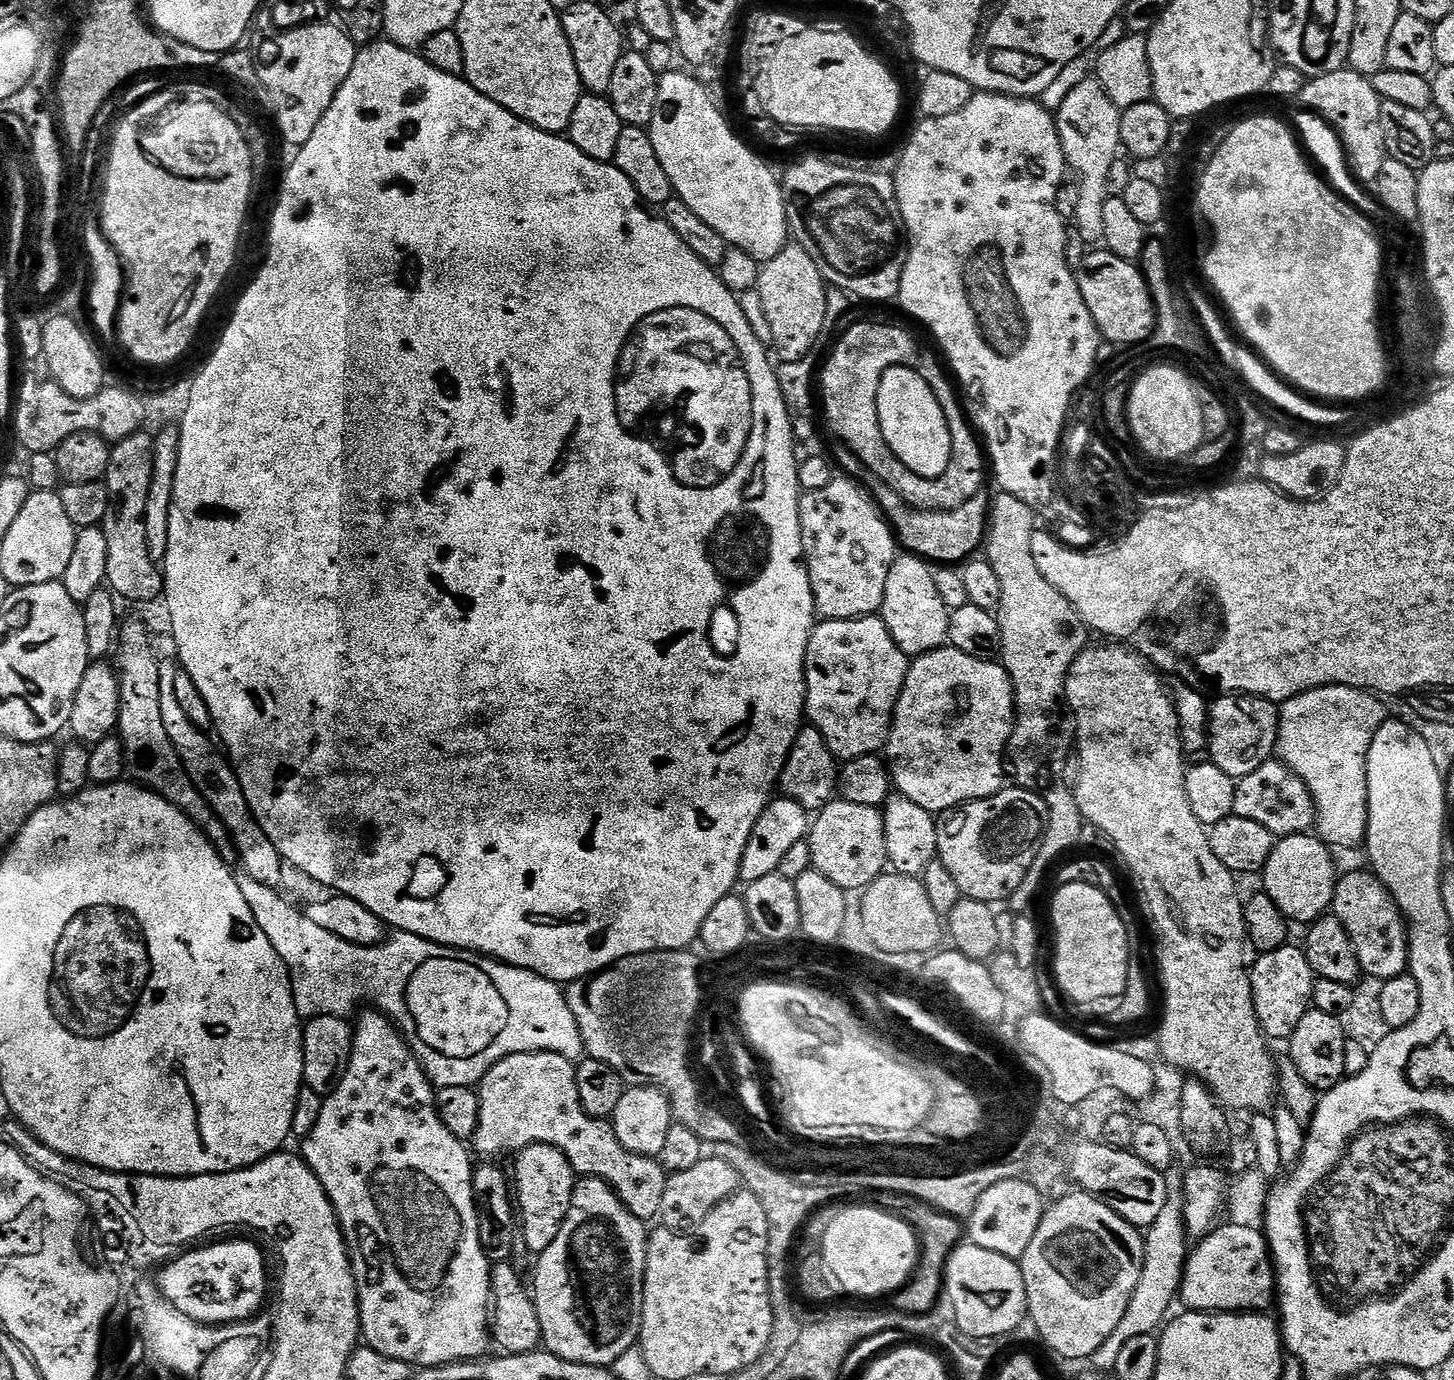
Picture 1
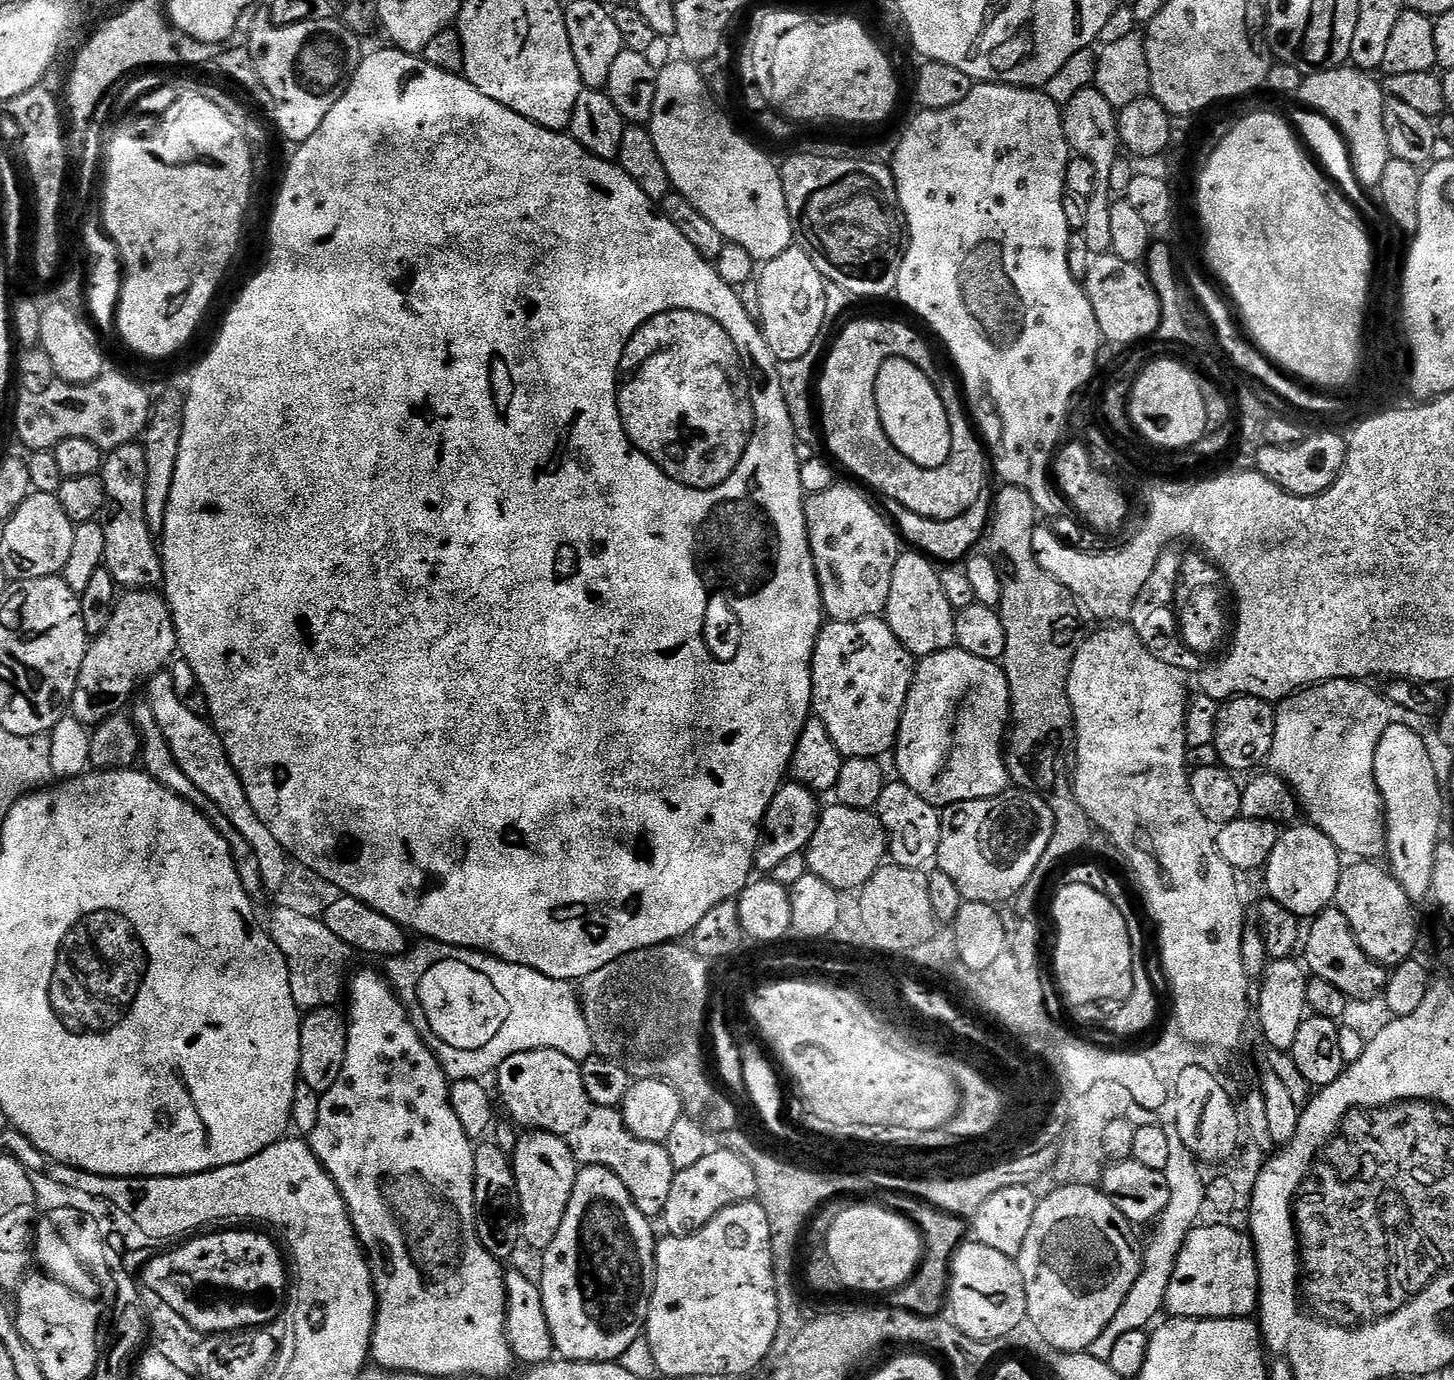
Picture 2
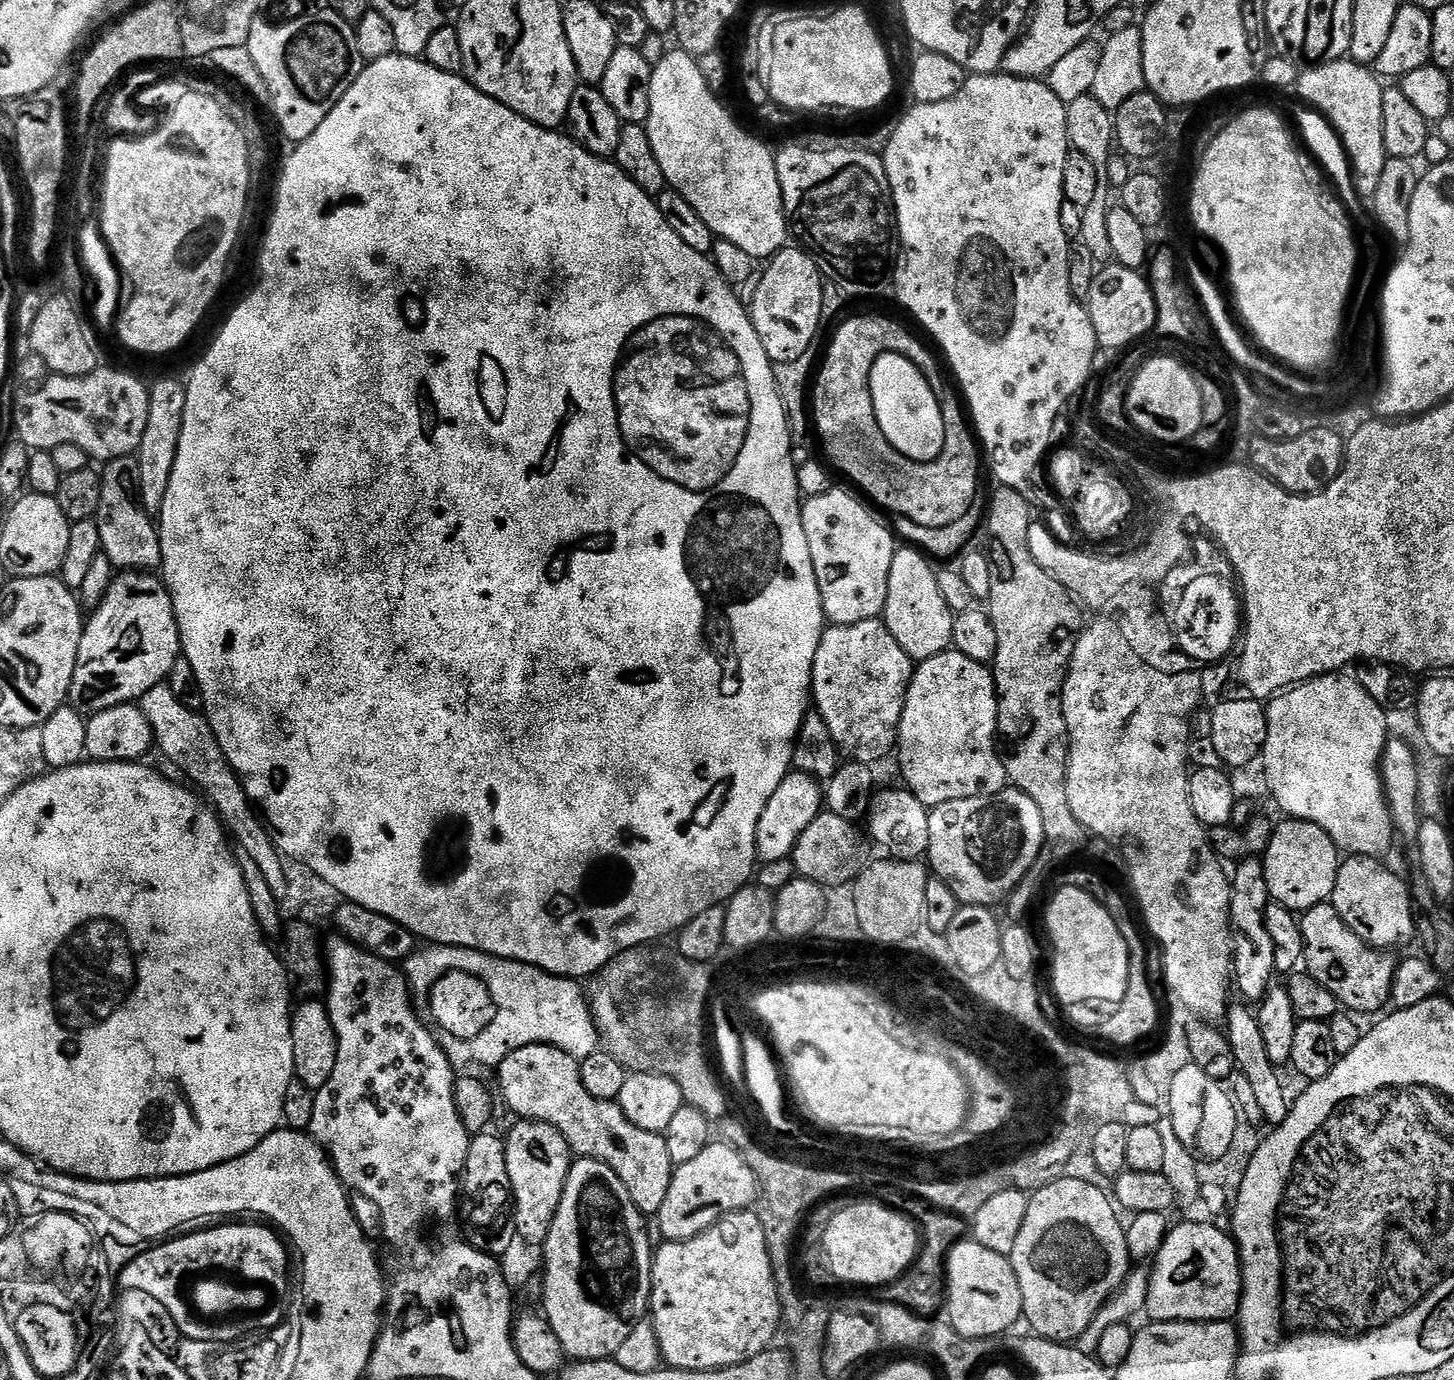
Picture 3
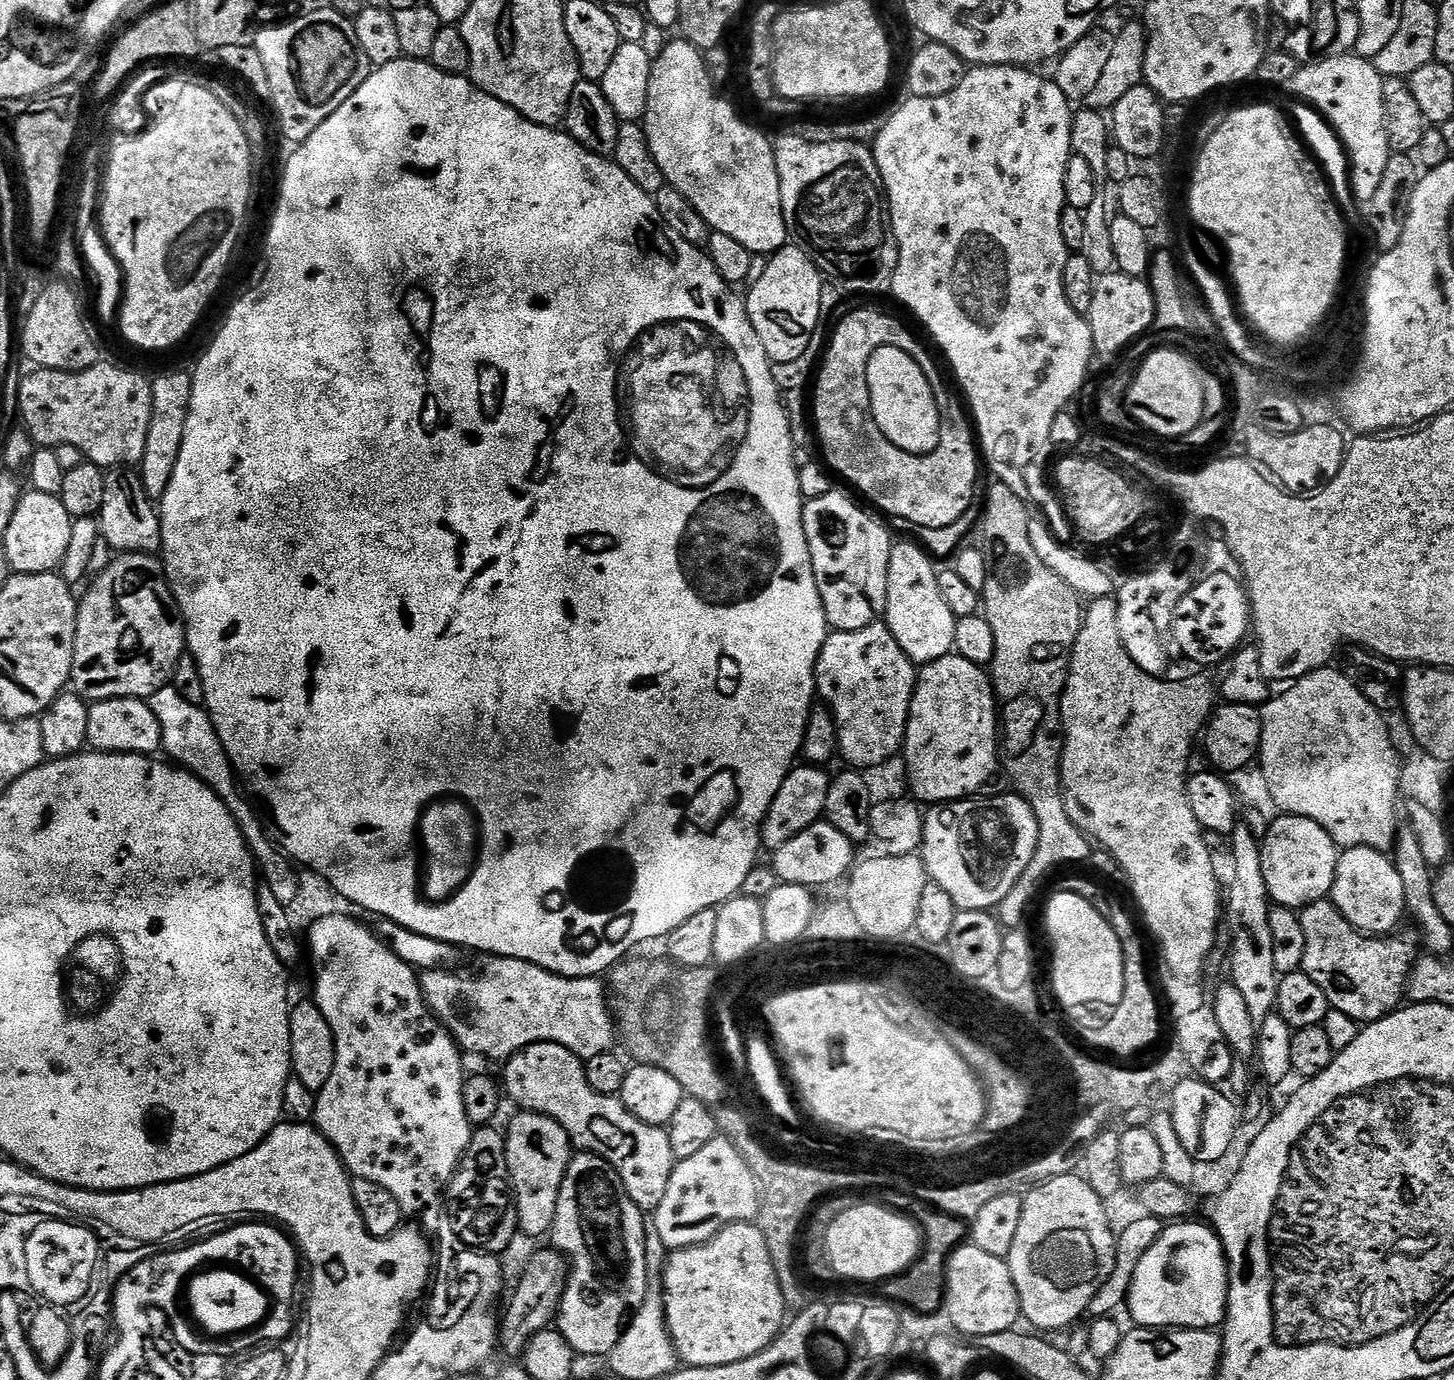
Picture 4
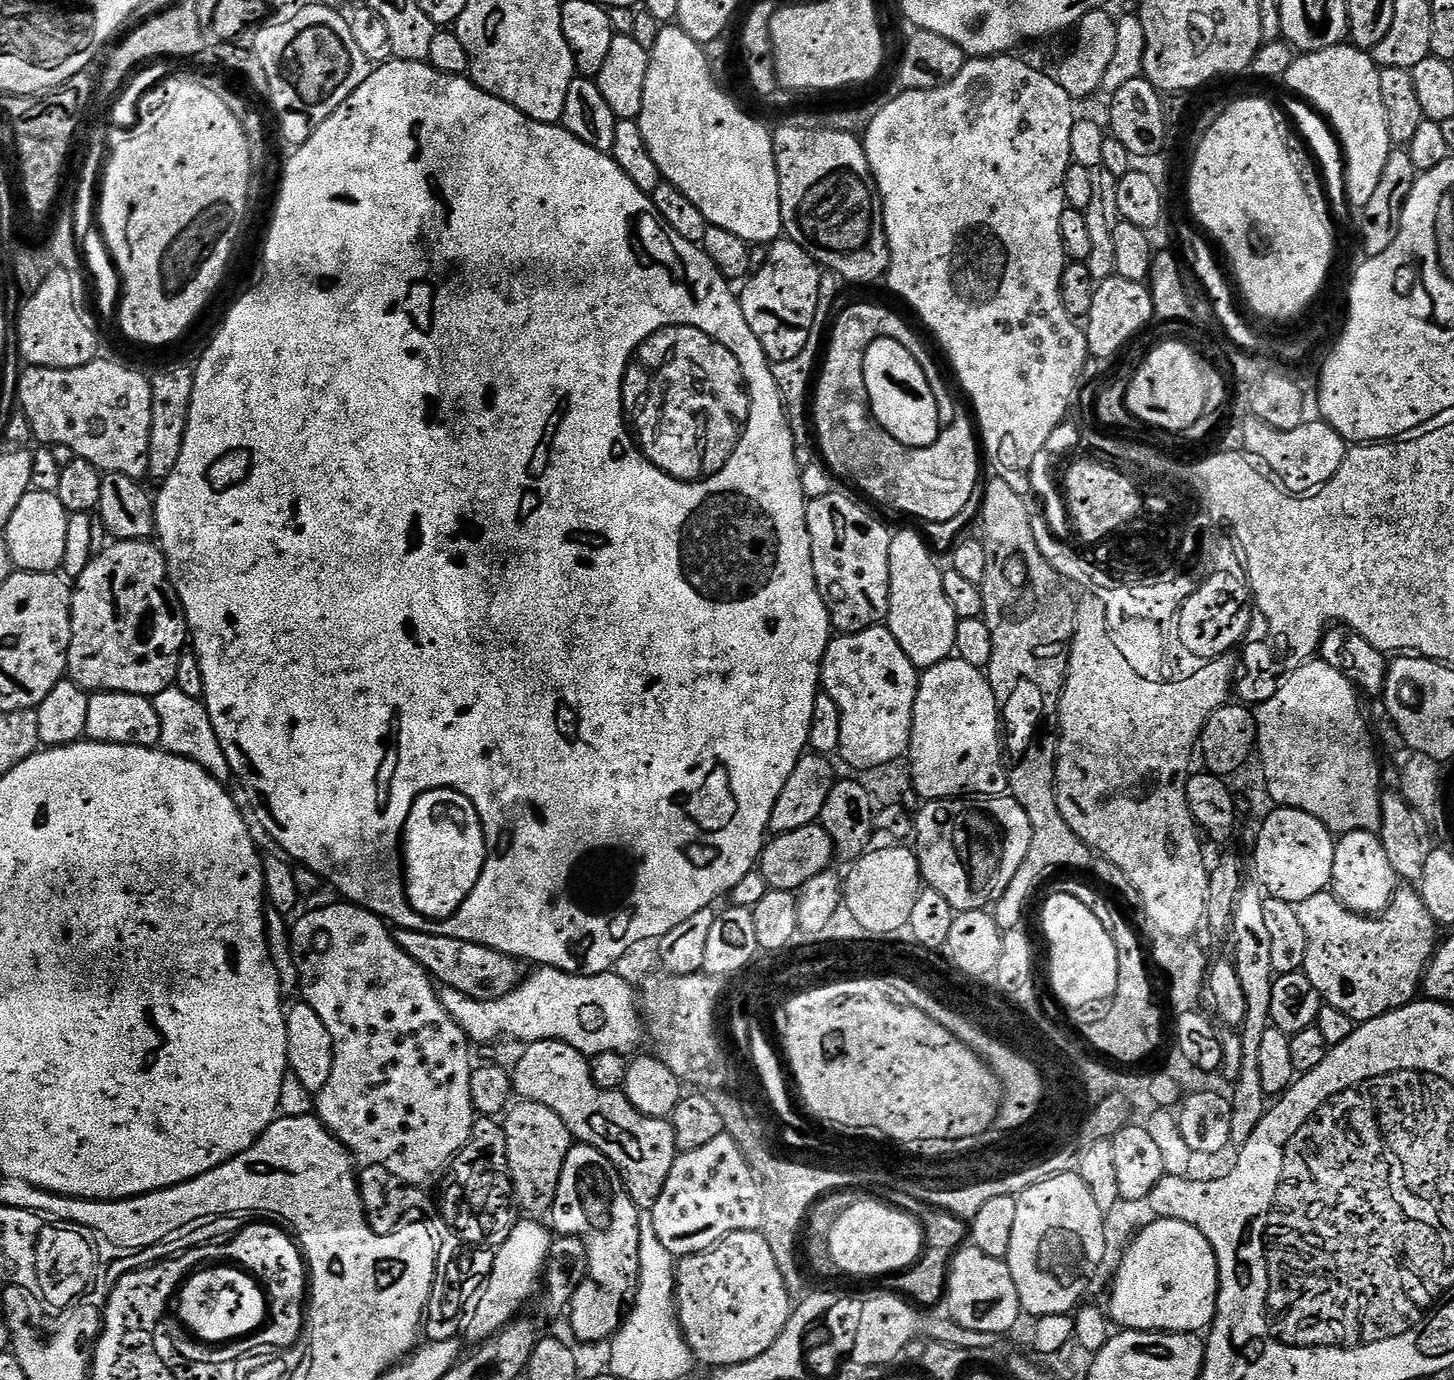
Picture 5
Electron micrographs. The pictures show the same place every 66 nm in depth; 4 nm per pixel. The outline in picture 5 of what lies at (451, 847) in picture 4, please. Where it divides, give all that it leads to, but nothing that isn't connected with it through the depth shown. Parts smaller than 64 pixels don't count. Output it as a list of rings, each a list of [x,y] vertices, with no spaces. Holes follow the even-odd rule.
[[[452,788],[423,792],[404,823],[402,848],[403,844],[402,875],[408,905],[425,921],[447,920],[470,898],[488,860],[488,843],[478,810],[470,798]]]

